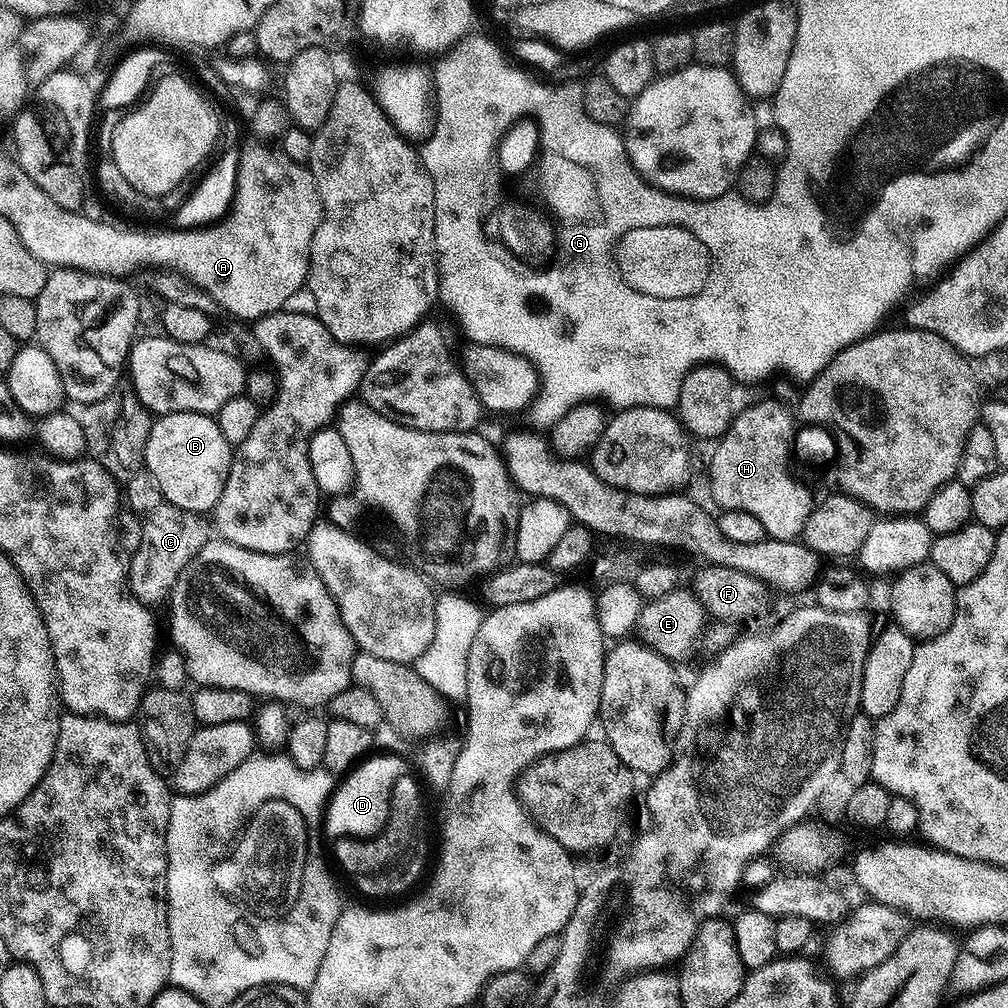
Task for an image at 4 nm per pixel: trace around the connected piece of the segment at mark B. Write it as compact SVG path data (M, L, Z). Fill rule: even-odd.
M171 412L152 421L152 429L146 438L144 468L154 476L167 503L182 510L208 514L215 509L218 498L222 498L222 486L226 486L233 451L233 445L222 438L222 430L218 430L211 415L203 412Z

